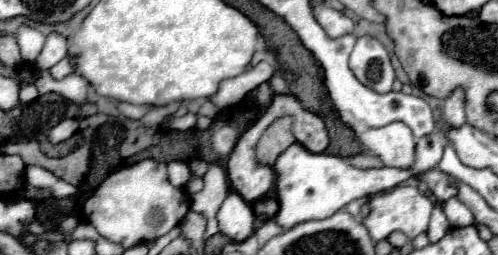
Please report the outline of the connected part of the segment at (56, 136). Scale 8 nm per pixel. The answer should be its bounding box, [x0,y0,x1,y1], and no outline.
[48,118,78,144]

